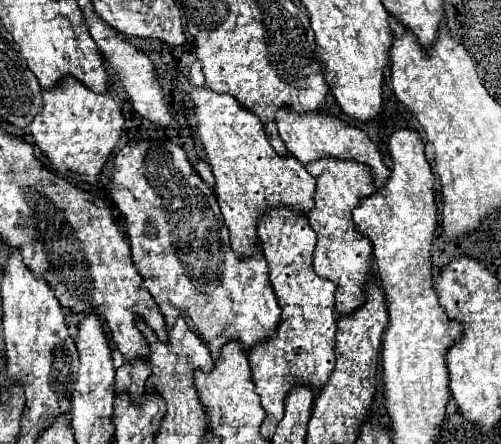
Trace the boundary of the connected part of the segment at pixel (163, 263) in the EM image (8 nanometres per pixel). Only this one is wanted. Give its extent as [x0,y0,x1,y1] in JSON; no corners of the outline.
[111,141,281,359]

